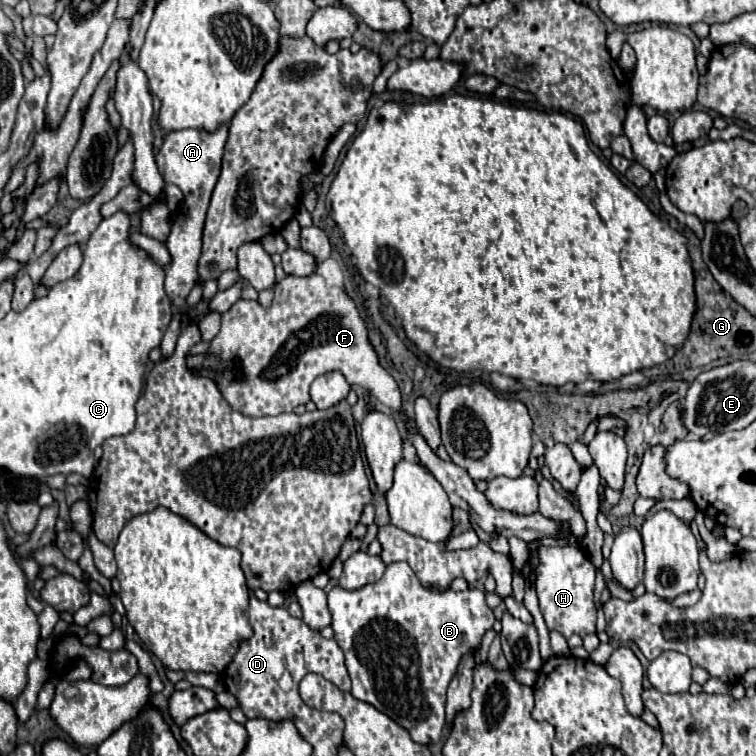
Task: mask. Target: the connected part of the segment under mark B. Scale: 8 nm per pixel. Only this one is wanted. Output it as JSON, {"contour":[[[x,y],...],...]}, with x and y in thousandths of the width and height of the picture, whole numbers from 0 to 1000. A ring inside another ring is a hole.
{"contour":[[[517,745],[509,761],[478,779],[459,782],[454,776],[440,776],[435,782],[435,808],[440,813],[443,848],[456,864],[456,880],[467,903],[467,922],[483,927],[515,946],[522,956],[536,962],[549,983],[570,985],[581,983],[589,962],[589,927],[591,909],[604,888],[610,869],[634,856],[636,843],[652,829],[655,813],[642,798],[642,784],[634,779],[602,782],[565,782],[554,774],[549,758],[538,745]]]}

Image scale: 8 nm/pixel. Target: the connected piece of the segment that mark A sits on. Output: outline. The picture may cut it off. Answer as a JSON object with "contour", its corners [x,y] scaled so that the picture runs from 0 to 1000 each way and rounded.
{"contour":[[[292,163],[284,173],[271,173],[271,171],[239,171],[239,173],[226,173],[210,200],[205,205],[208,221],[213,218],[213,231],[218,242],[234,245],[245,265],[231,283],[230,295],[226,302],[226,311],[221,313],[218,324],[229,337],[226,351],[218,353],[218,385],[226,396],[226,401],[237,409],[247,406],[247,390],[255,382],[255,377],[263,372],[263,358],[261,358],[261,345],[266,337],[266,306],[269,306],[269,287],[276,274],[276,263],[282,255],[282,247],[287,242],[290,226],[292,226],[292,208],[295,197],[300,189],[303,168]]]}

